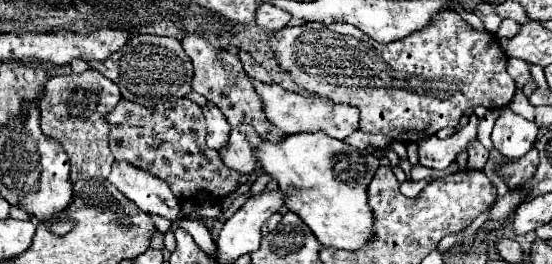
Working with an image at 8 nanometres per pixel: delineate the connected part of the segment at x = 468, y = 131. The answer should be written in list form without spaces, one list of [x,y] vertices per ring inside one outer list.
[[[470,114],[470,120],[464,128],[456,130],[450,138],[440,140],[436,136],[430,136],[418,144],[418,156],[422,166],[430,166],[436,170],[446,170],[460,152],[468,150],[468,144],[476,140],[480,118],[476,114]]]

